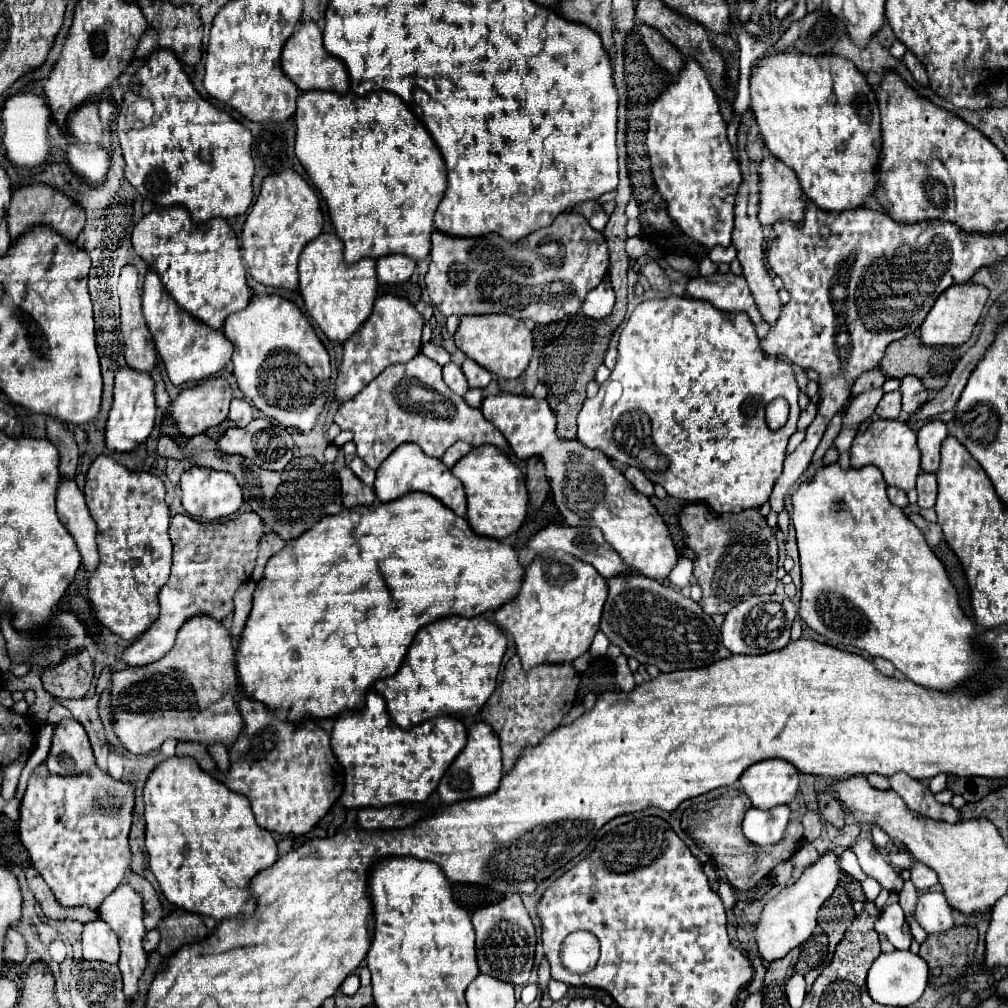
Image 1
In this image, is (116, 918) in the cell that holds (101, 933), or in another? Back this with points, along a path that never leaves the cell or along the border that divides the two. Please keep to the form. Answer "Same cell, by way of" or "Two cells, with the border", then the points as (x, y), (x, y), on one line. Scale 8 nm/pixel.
Two cells, with the border (99, 918), (102, 918), (106, 923), (108, 923), (108, 925), (110, 925), (112, 931), (116, 933), (117, 938), (119, 939), (121, 955), (118, 964)

